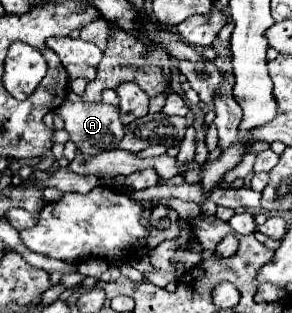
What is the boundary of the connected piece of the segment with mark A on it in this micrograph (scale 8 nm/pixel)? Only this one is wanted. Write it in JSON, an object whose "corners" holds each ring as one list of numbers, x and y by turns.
{"corners":[[65,100,55,112,61,114,61,118,65,120,65,130,69,132,69,140,83,154,89,154,89,156,97,156,101,152,115,150,119,140,125,134,123,124,119,120,117,106,111,106,105,102,69,102,69,100]]}

